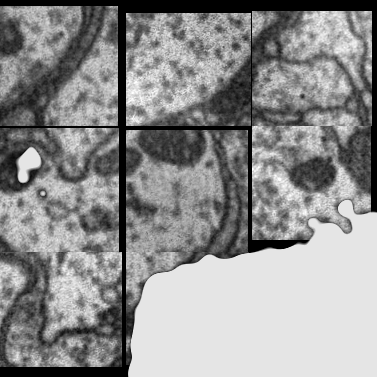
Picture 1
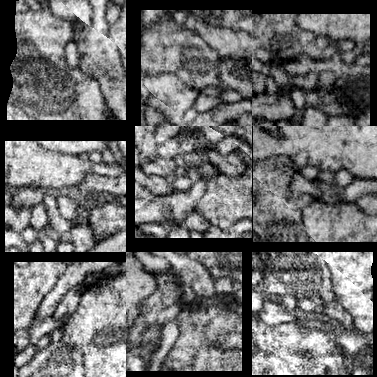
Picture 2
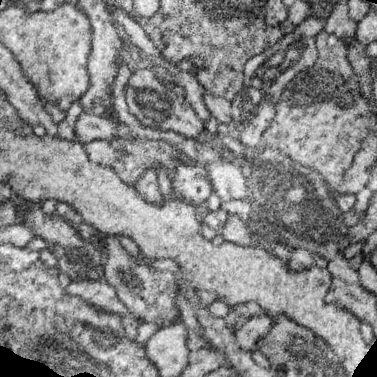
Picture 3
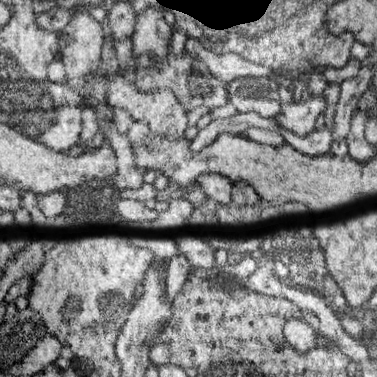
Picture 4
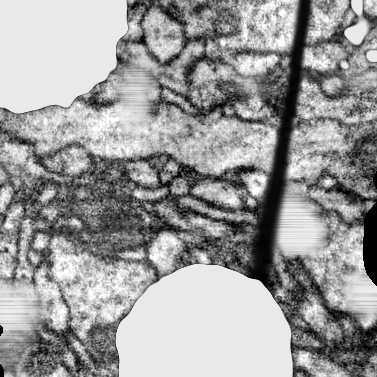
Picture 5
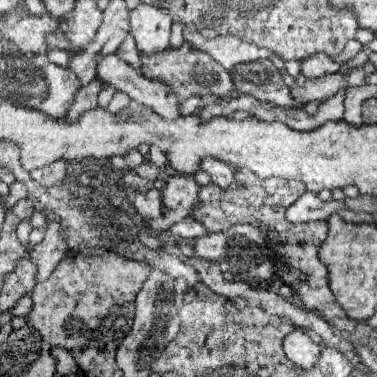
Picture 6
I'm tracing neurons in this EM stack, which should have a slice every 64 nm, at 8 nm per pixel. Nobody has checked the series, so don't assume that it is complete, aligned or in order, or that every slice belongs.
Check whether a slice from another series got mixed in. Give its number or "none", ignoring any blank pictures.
1

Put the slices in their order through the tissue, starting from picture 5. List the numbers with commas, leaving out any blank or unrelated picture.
5, 3, 6, 4, 2

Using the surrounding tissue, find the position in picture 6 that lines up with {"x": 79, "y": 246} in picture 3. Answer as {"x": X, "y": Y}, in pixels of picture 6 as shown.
{"x": 269, "y": 95}

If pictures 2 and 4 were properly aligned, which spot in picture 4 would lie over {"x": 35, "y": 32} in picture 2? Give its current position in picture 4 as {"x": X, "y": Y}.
{"x": 17, "y": 46}

